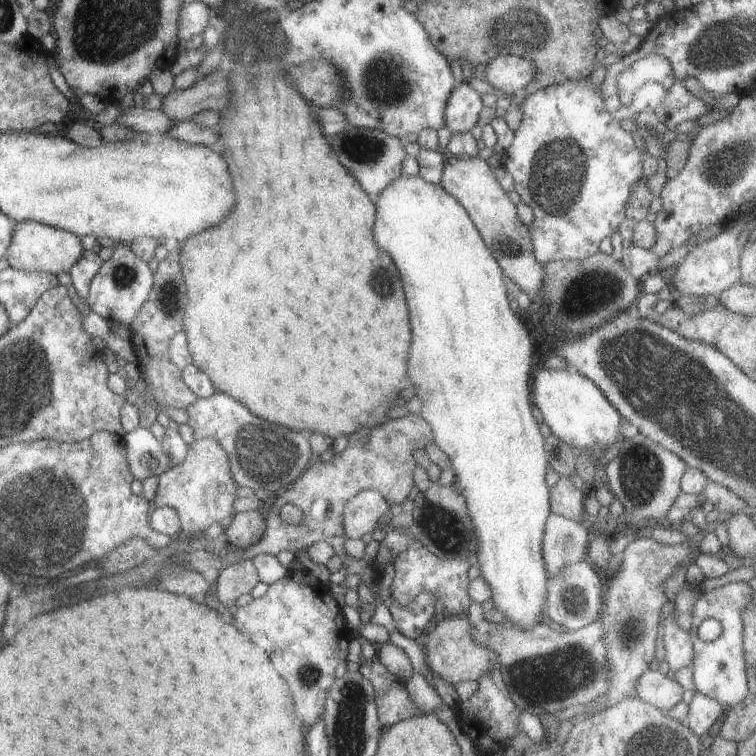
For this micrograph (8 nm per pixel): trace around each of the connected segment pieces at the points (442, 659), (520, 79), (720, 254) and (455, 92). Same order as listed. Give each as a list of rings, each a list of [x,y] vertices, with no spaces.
[[[466,614],[437,617],[430,629],[419,643],[423,649],[424,661],[434,679],[440,678],[455,686],[463,681],[476,681],[483,671],[497,667],[496,654],[472,641],[472,626],[469,625]]]
[[[515,55],[495,56],[486,64],[483,80],[493,88],[512,96],[516,90],[523,89],[533,78],[534,64],[525,57]]]
[[[739,220],[733,222],[731,230],[724,229],[712,240],[693,246],[675,267],[675,274],[671,276],[671,290],[674,295],[713,295],[718,296],[726,288],[738,282],[740,270],[738,258],[742,240]]]
[[[466,82],[452,88],[443,107],[444,127],[450,133],[469,131],[482,109],[480,93]]]

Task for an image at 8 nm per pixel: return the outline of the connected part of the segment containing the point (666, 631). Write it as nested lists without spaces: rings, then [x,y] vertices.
[[[672,612],[663,621],[662,641],[664,663],[674,674],[680,668],[689,667],[693,660],[691,632],[683,631],[676,625],[676,613]]]

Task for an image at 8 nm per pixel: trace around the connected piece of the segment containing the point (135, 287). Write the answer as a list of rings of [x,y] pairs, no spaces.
[[[115,245],[113,253],[101,263],[95,276],[91,278],[84,302],[90,312],[104,318],[108,324],[126,324],[129,328],[135,313],[145,302],[152,287],[152,272],[145,261],[139,260],[126,245]]]

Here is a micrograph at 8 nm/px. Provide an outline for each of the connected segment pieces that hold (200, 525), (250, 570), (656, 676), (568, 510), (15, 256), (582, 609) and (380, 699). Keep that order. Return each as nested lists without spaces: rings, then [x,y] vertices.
[[[209,437],[202,439],[194,439],[186,448],[186,455],[179,465],[165,470],[158,477],[155,494],[149,501],[151,508],[169,507],[175,510],[180,522],[180,537],[201,537],[203,532],[213,522],[220,522],[225,516],[231,515],[233,500],[235,497],[235,488],[237,488],[230,473],[228,458],[224,449],[222,449],[217,441],[211,440]]]
[[[245,559],[229,563],[219,568],[215,580],[215,596],[217,596],[221,612],[232,604],[238,604],[237,598],[249,591],[259,582],[252,560]]]
[[[647,669],[636,678],[633,691],[639,700],[664,711],[681,701],[684,689],[667,675]]]
[[[560,476],[559,480],[548,489],[548,505],[551,514],[564,516],[578,523],[585,522],[582,502],[587,491],[577,489],[566,476]]]
[[[19,221],[14,224],[11,242],[4,256],[9,267],[14,269],[56,275],[68,271],[84,252],[77,235],[36,222]]]
[[[585,560],[563,567],[547,582],[543,608],[548,621],[556,622],[559,626],[566,628],[567,631],[572,631],[580,629],[599,618],[605,581],[602,573],[587,564]]]
[[[375,658],[359,662],[358,673],[371,683],[376,713],[383,729],[417,715],[404,683]]]

